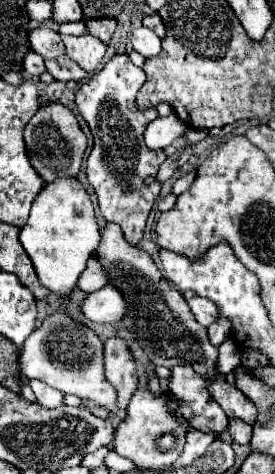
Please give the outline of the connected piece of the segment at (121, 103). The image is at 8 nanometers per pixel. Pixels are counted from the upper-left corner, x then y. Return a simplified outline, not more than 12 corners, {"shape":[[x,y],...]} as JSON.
{"shape":[[117,53],[79,87],[101,215],[143,239],[165,161],[143,141],[145,71]]}

